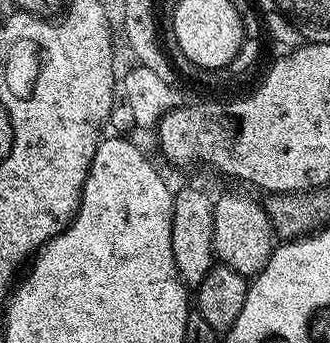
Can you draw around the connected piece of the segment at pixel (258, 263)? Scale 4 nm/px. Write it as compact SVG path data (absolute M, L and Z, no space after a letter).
M223 193L214 198L213 247L220 265L233 267L242 277L254 279L269 263L271 251L277 244L264 202L254 201L243 193Z

